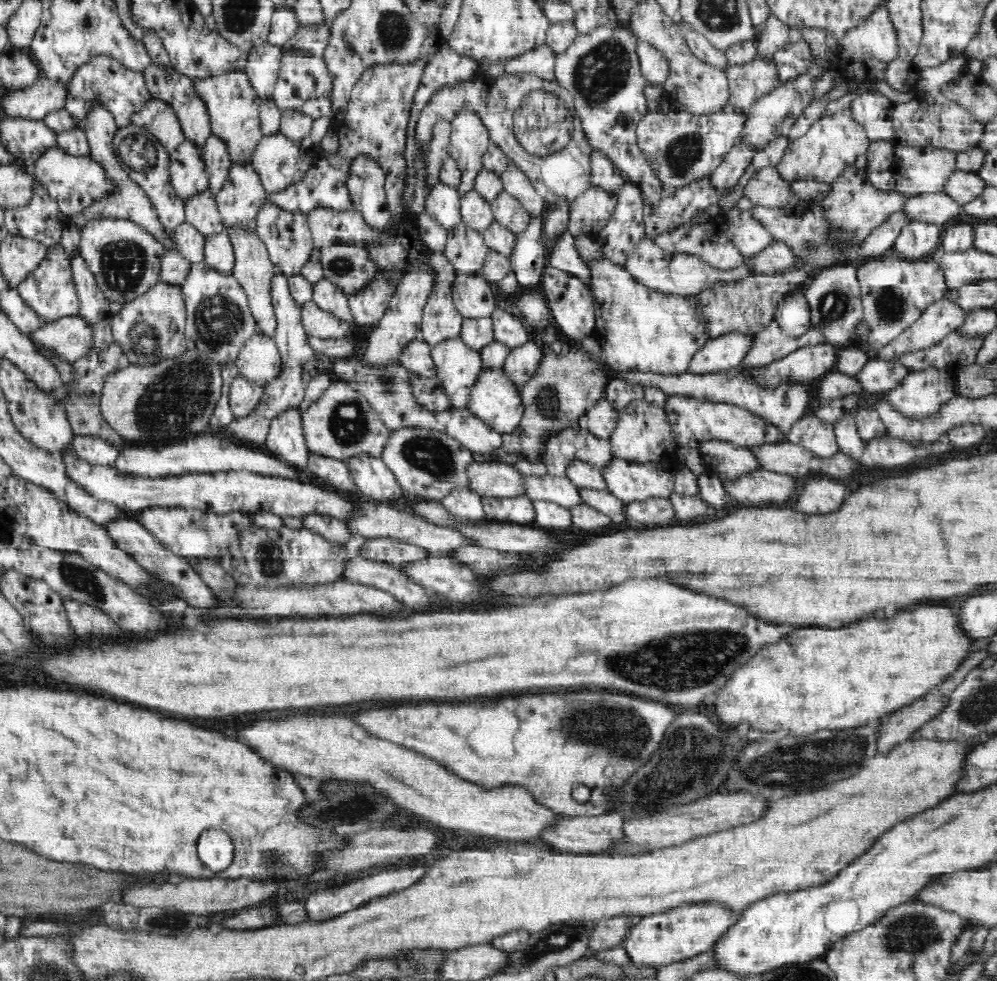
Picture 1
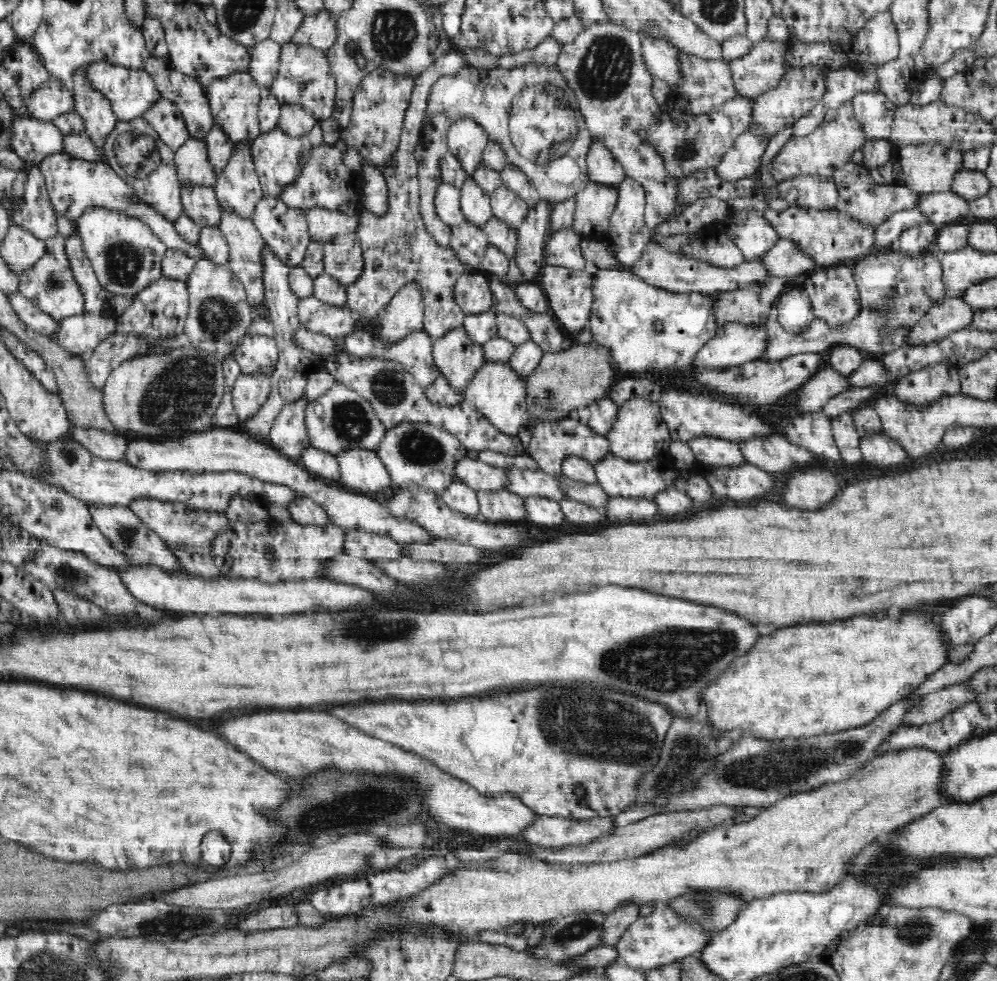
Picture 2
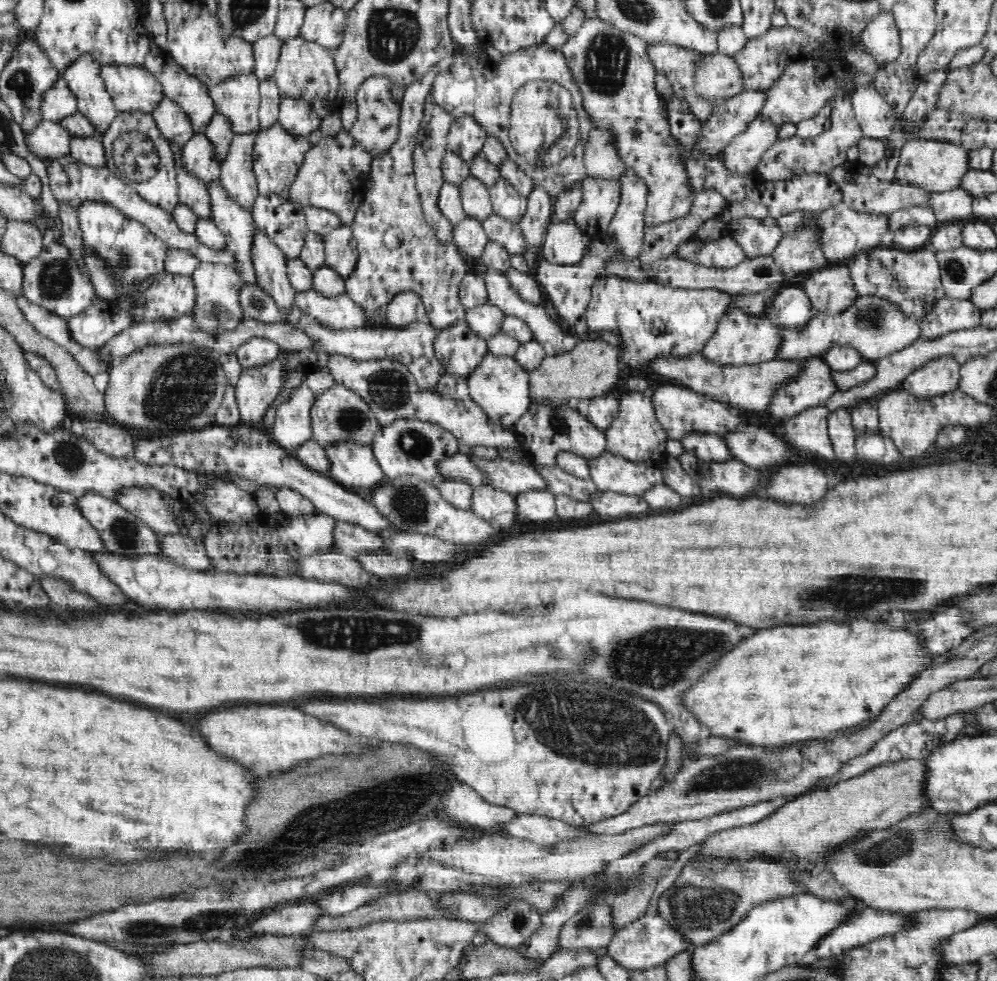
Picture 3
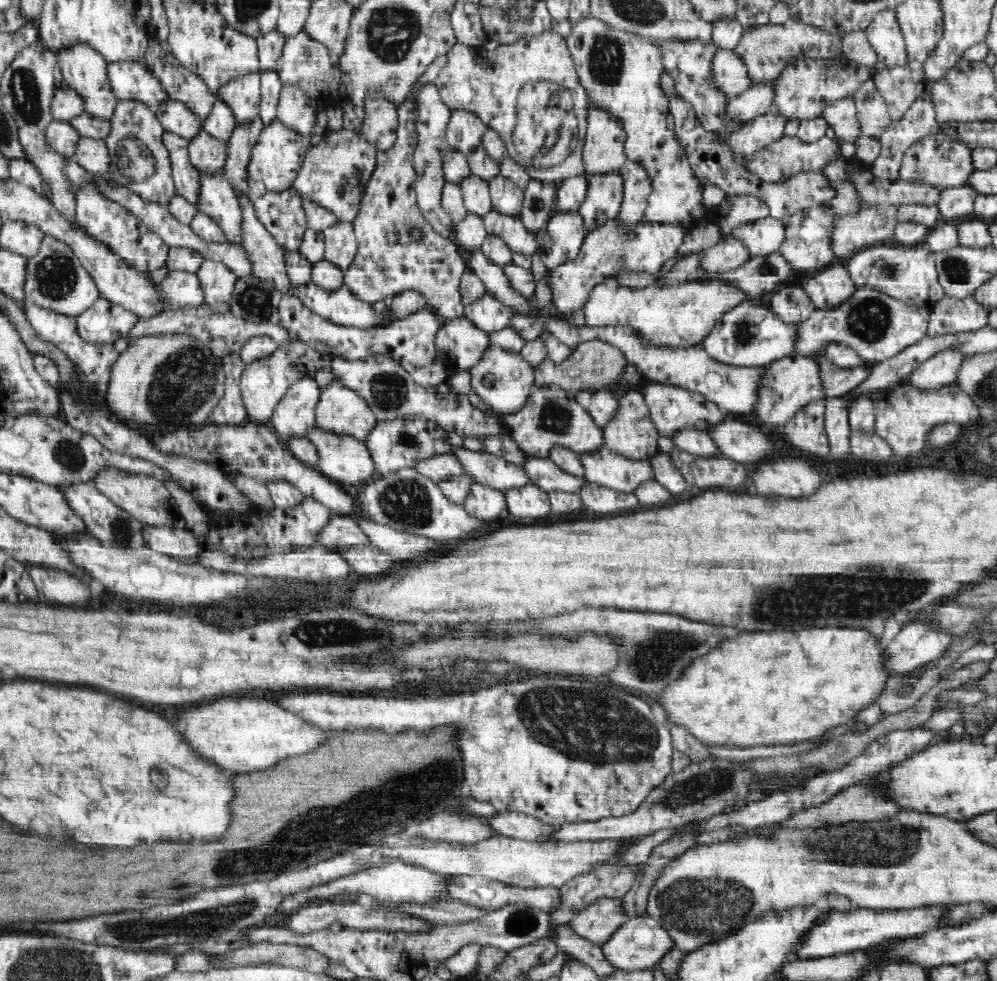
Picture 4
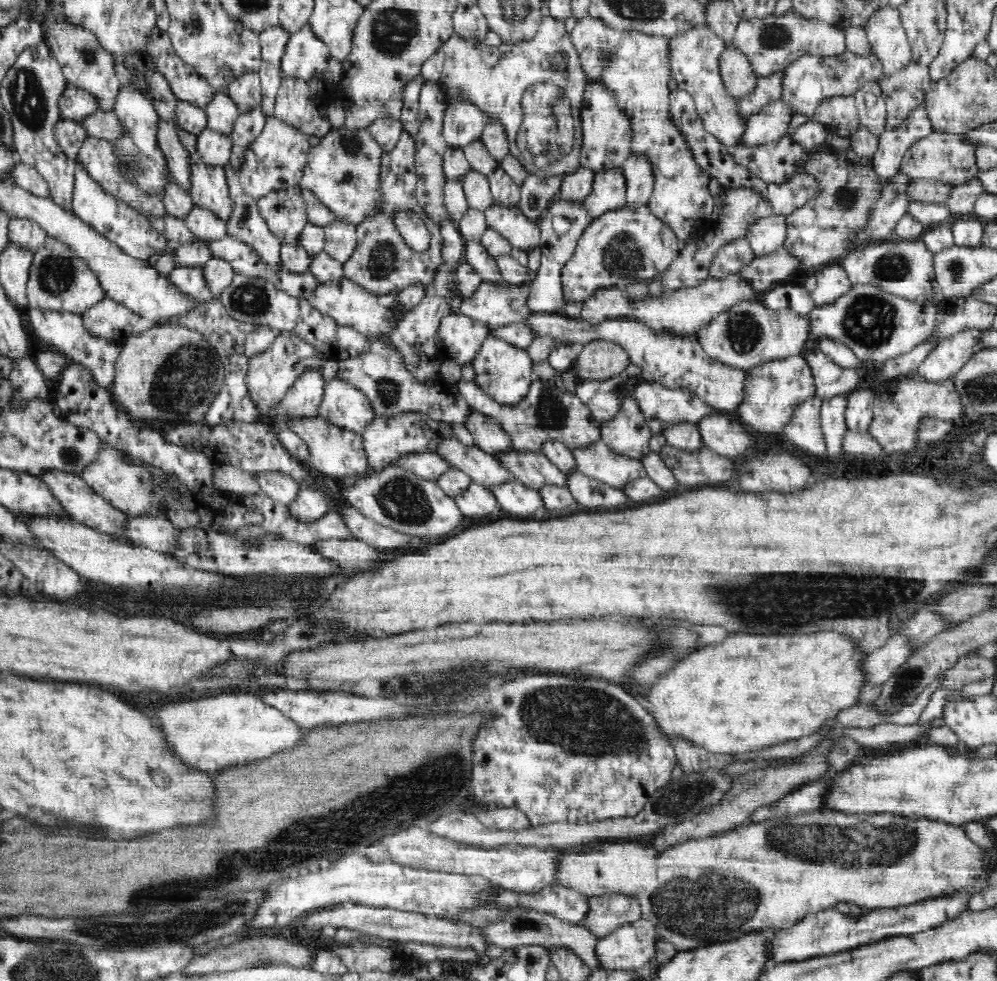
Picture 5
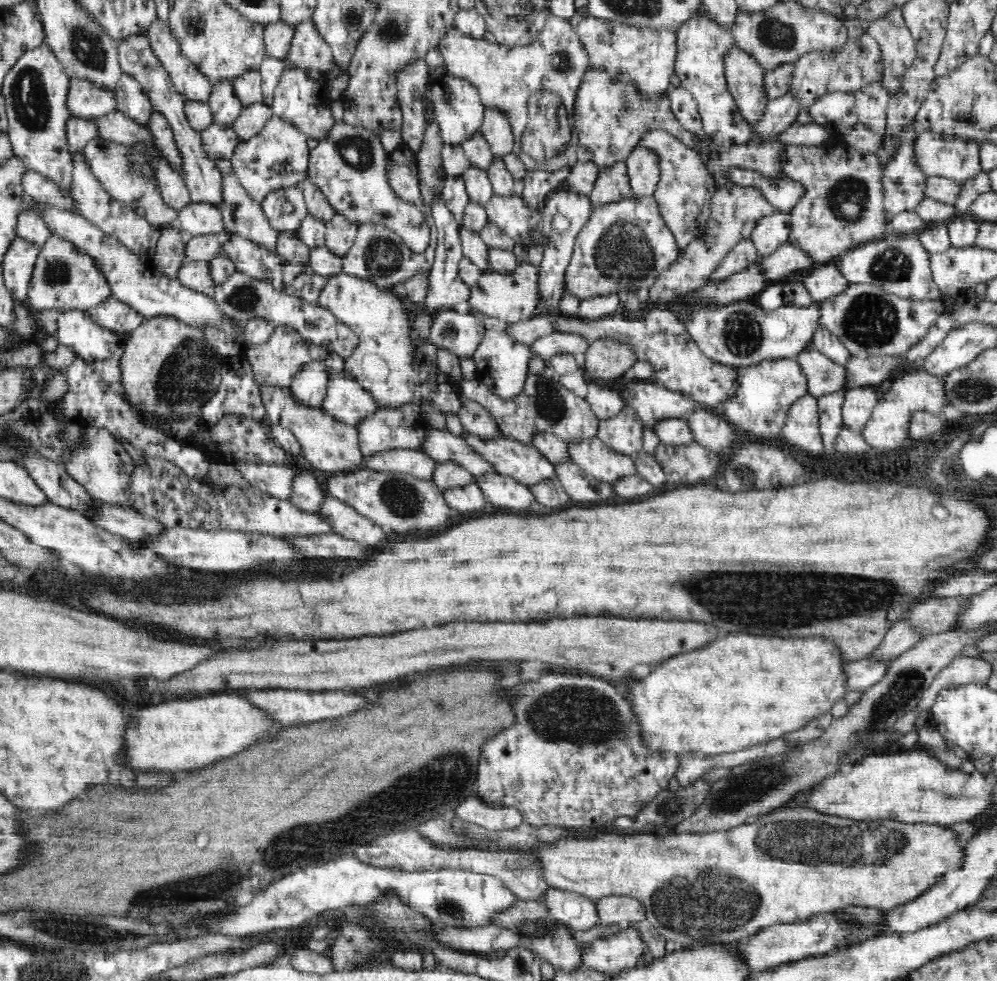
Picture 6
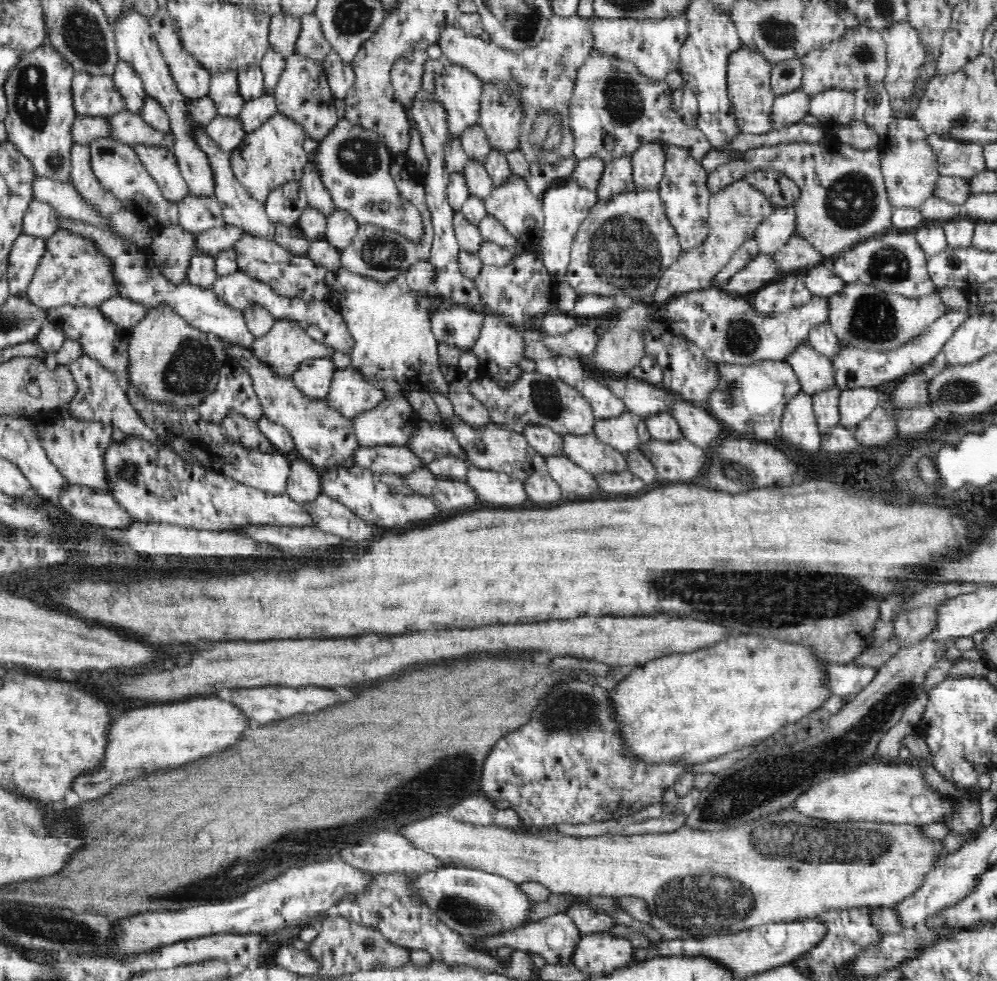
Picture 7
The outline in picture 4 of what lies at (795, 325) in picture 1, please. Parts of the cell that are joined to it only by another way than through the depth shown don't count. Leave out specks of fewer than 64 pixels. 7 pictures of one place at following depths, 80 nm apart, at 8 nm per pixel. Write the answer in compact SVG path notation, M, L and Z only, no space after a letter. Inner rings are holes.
M782 285L771 297L770 309L786 324L798 325L816 310L802 287Z

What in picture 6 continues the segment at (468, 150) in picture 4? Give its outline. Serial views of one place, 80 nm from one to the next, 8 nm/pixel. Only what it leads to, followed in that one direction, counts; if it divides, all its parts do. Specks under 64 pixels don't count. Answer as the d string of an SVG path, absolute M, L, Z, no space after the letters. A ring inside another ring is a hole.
M445 66L429 75L430 89L432 89L432 103L434 112L440 125L443 141L451 145L461 145L479 132L484 120L484 106L478 98L475 88L452 76Z

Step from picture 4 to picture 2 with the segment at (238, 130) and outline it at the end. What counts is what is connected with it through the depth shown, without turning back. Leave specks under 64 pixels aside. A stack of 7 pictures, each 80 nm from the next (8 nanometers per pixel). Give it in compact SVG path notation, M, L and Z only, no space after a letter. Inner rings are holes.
M240 144L240 146L232 152L224 174L217 179L214 187L218 204L223 212L239 214L239 217L244 220L253 220L256 204L258 204L259 200L266 194L262 190L255 164L252 162L250 144Z

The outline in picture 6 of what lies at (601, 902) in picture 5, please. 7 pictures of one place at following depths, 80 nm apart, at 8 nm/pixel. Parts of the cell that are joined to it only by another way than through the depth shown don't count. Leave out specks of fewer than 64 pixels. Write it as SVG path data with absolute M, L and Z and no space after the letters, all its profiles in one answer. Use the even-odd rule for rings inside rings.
M610 895L594 901L598 928L610 928L614 924L640 922L648 917L642 903L631 896Z

